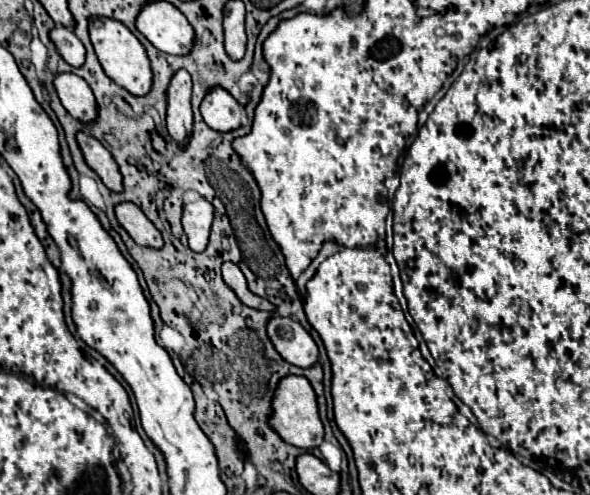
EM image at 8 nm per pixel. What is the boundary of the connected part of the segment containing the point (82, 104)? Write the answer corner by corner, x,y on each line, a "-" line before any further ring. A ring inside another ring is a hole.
57,73
53,79
53,87
61,99
61,105
69,111
73,119
89,123
97,117
95,97
87,81
73,73

